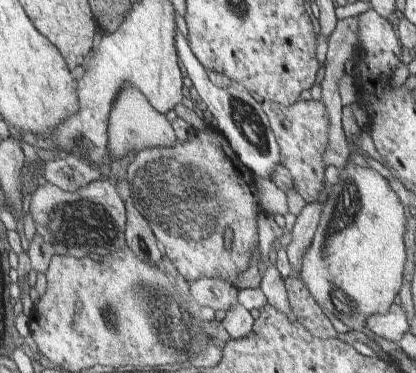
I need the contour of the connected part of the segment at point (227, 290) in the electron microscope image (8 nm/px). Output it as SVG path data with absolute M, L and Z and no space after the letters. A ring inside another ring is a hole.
M202 277L192 282L190 291L203 307L229 312L236 303L239 303L242 286L243 284L233 284L224 279Z

